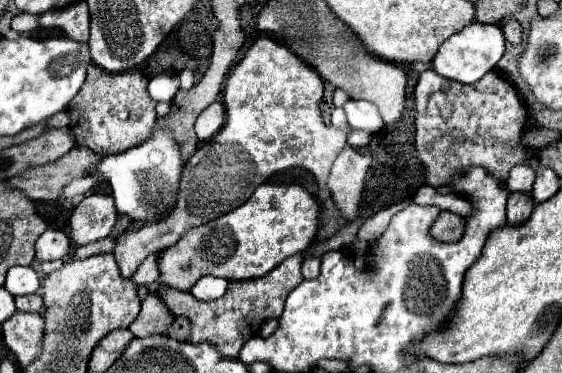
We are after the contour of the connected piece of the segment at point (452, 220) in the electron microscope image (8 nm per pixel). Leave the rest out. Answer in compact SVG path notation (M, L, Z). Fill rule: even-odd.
M441 212L439 218L433 222L429 234L439 242L457 242L461 240L463 230L465 230L465 220L461 216L451 212Z

